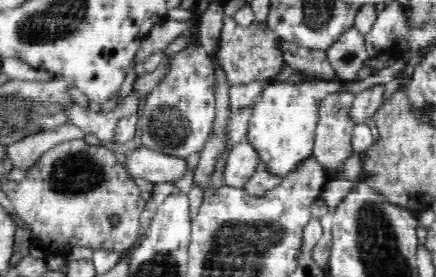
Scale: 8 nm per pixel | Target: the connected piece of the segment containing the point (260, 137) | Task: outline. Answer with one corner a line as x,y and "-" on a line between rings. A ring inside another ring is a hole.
398,60
389,67
375,70
370,78
346,83
318,79
270,82
254,99
254,111
247,139
258,147
262,162
270,165
272,172
282,174
284,177
294,170
295,165
303,161
307,155
313,153
320,106
329,93
344,89
355,94
375,85
390,83
399,77
404,67
406,67
406,62

